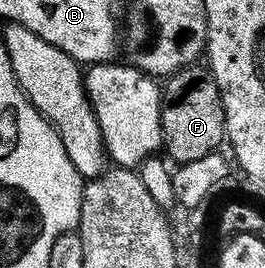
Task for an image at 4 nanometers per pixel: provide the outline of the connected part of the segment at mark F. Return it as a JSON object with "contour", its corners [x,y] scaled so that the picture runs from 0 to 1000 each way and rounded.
{"contour":[[[721,243],[638,284],[619,310],[619,381],[604,437],[615,567],[657,590],[660,612],[755,601],[842,545],[853,519],[853,440],[830,332],[789,246]]]}

